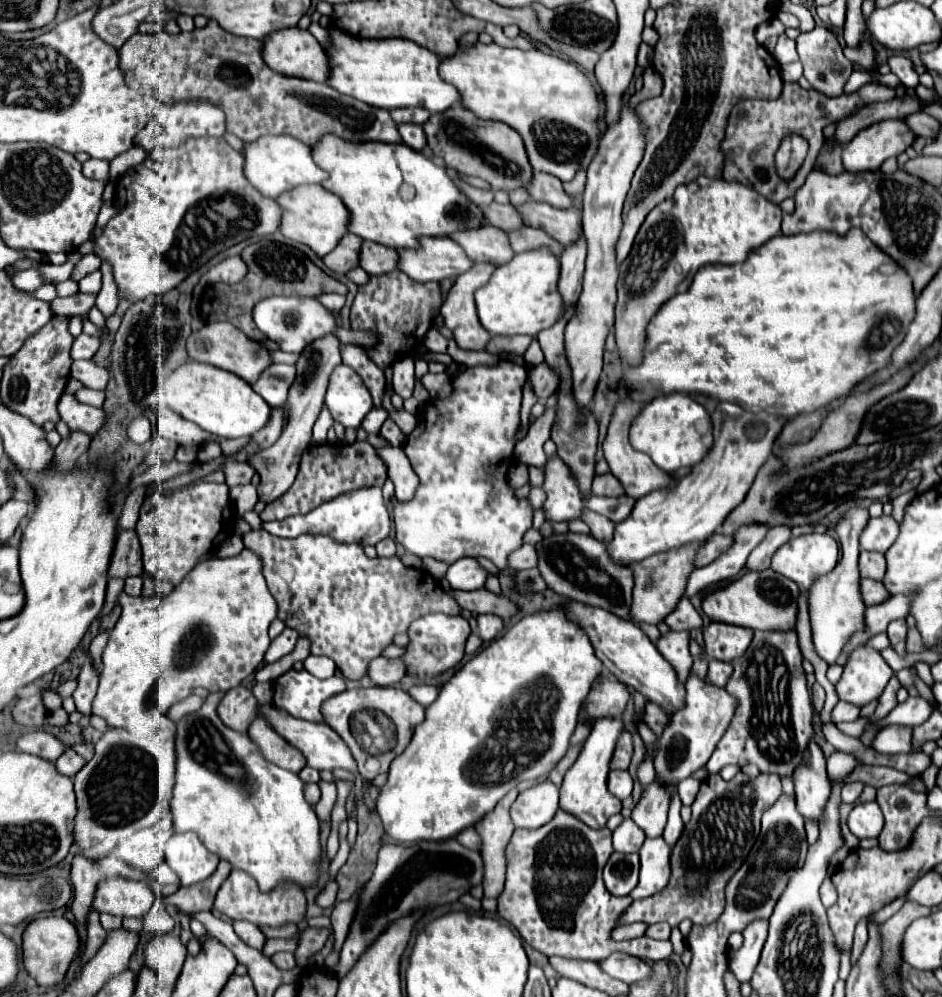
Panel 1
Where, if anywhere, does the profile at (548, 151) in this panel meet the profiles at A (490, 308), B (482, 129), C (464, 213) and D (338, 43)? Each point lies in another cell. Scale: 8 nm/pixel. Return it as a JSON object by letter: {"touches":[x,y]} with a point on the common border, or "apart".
{"A":"apart","B":{"touches":[509,126]},"C":"apart","D":{"touches":[449,81]}}

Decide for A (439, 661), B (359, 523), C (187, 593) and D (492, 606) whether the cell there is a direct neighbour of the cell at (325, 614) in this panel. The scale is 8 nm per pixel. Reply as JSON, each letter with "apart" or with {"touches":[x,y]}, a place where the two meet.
{"A":{"touches":[430,612]},"B":{"touches":[313,533]},"C":{"touches":[265,578]},"D":{"touches":[452,598]}}

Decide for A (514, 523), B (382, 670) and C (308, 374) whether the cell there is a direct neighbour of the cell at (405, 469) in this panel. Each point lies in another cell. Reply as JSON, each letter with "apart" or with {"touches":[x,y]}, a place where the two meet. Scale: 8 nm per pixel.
{"A":{"touches":[417,476]},"B":"apart","C":"apart"}

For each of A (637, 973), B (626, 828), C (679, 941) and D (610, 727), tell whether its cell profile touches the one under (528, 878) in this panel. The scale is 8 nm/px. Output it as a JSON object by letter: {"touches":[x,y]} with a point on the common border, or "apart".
{"A":{"touches":[625,954]},"B":{"touches":[612,842]},"C":{"touches":[672,946]},"D":{"touches":[580,820]}}

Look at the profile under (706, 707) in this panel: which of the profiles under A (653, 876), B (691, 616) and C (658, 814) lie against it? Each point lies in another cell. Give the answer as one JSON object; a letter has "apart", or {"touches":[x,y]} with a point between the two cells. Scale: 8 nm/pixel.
{"A":{"touches":[665,841]},"B":"apart","C":{"touches":[668,804]}}

